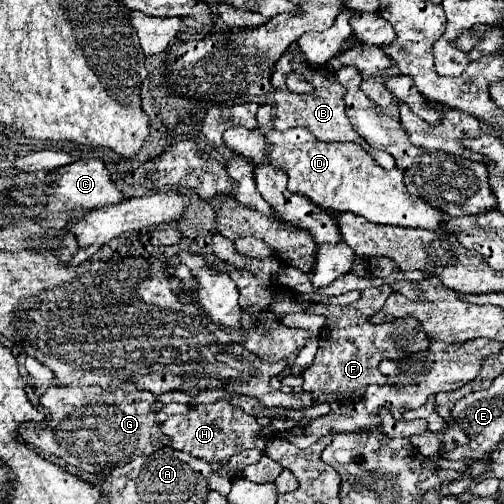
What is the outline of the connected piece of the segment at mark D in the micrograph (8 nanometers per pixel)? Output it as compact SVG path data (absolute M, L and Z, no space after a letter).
M306 128L276 130L266 134L270 140L268 162L274 168L284 168L288 174L288 188L294 194L310 198L316 206L330 212L352 212L376 224L440 230L444 214L432 208L418 196L412 196L402 180L398 168L384 170L368 152L354 142L320 142Z

